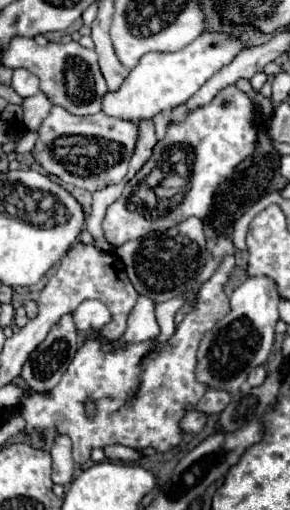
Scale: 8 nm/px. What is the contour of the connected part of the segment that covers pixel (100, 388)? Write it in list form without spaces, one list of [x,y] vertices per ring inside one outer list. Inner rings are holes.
[[[229,255],[223,259],[223,263],[215,271],[215,275],[197,291],[197,297],[199,297],[197,307],[183,319],[183,323],[177,327],[171,341],[167,345],[159,347],[159,351],[151,345],[151,341],[143,341],[139,345],[129,345],[127,349],[117,349],[111,353],[101,351],[99,341],[85,343],[73,357],[73,361],[67,367],[67,371],[63,373],[61,381],[51,389],[51,397],[41,397],[37,393],[31,393],[29,397],[25,397],[19,403],[19,409],[23,411],[23,417],[27,419],[25,433],[43,433],[45,429],[49,429],[53,433],[69,435],[73,441],[73,459],[77,463],[89,461],[91,451],[95,447],[107,447],[113,443],[121,443],[121,445],[135,447],[135,449],[155,447],[157,451],[163,451],[163,453],[177,447],[183,437],[183,433],[179,429],[179,419],[185,415],[185,405],[195,405],[207,391],[205,385],[199,383],[193,373],[195,361],[197,361],[195,353],[197,353],[201,335],[207,329],[211,329],[215,325],[215,321],[221,319],[229,311],[229,297],[223,293],[223,285],[227,283],[227,277],[229,277],[233,265],[235,265],[235,257]],[[87,395],[93,397],[97,403],[95,419],[89,419],[85,415],[83,401]]]

